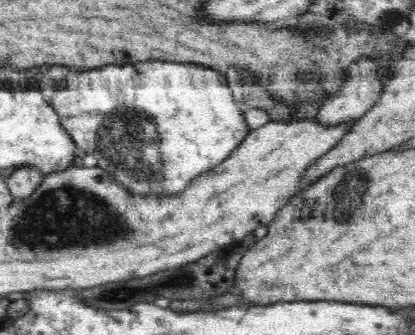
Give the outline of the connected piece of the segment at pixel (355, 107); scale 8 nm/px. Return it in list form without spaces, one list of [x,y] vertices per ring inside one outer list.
[[[361,58],[352,67],[345,68],[344,72],[353,74],[353,80],[349,80],[349,88],[345,88],[341,96],[335,96],[337,100],[321,104],[316,120],[323,126],[360,119],[381,98],[383,84],[379,82],[376,60]]]

